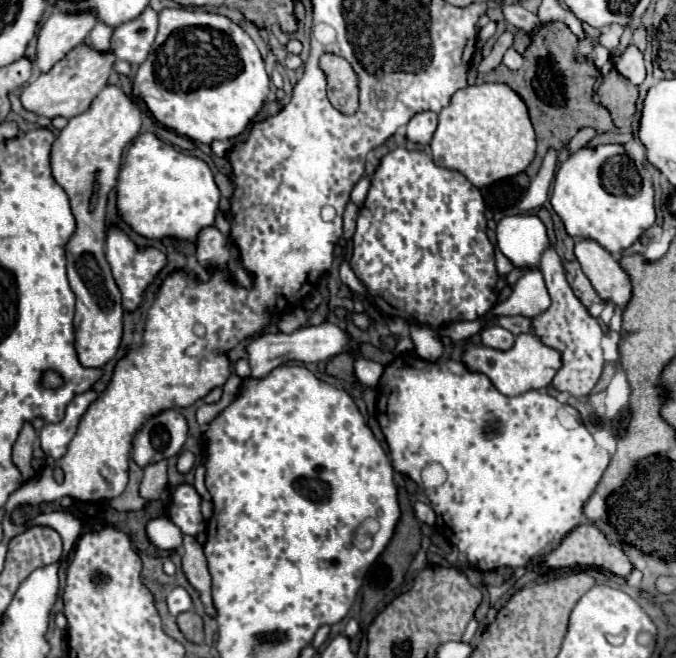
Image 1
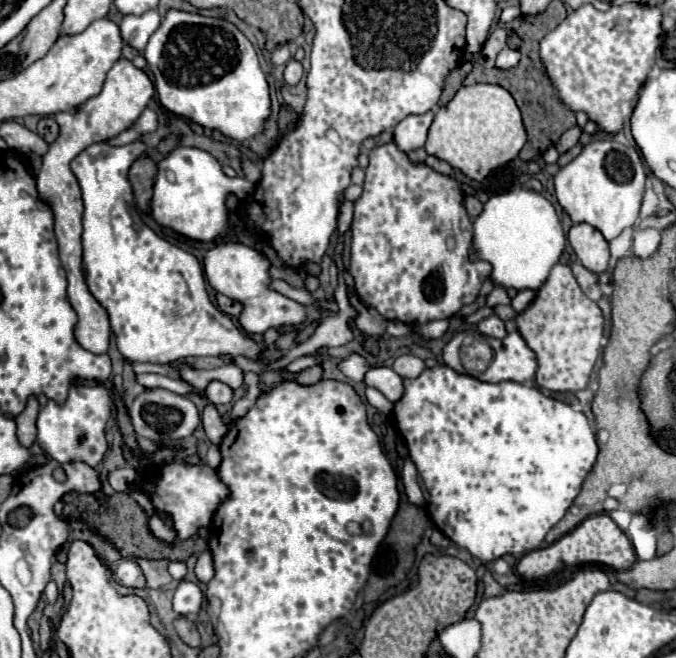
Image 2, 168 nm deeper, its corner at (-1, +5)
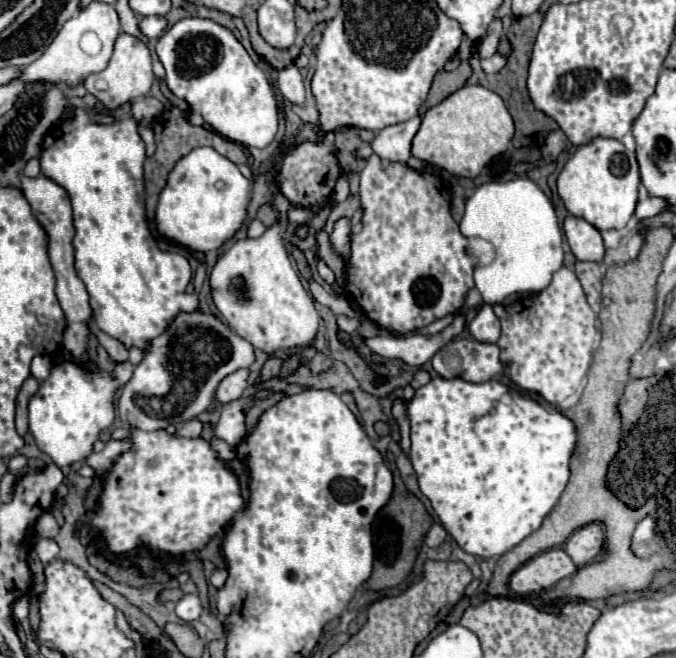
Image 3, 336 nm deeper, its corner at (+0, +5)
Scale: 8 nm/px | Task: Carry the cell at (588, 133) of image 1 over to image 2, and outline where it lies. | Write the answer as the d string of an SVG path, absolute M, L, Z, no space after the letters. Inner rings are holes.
M575 126L575 128L569 128L561 138L559 138L559 142L557 142L557 150L563 154L563 152L567 152L569 148L573 148L577 142L579 142L579 136L583 134L583 130L579 128L579 126Z

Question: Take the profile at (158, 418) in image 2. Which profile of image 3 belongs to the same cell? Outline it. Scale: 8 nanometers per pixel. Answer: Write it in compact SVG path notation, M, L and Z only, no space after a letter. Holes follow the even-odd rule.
M202 310L178 312L166 330L152 338L142 362L118 398L120 420L142 430L160 430L196 418L214 402L218 384L232 372L252 366L254 348L218 316Z

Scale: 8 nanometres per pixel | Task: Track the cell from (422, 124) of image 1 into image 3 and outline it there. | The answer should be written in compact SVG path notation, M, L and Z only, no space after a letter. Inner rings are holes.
M416 116L408 122L400 122L380 130L370 144L374 154L378 154L382 160L388 160L388 162L406 164L410 158L410 144L414 134L418 132L418 126L420 126L420 118Z

